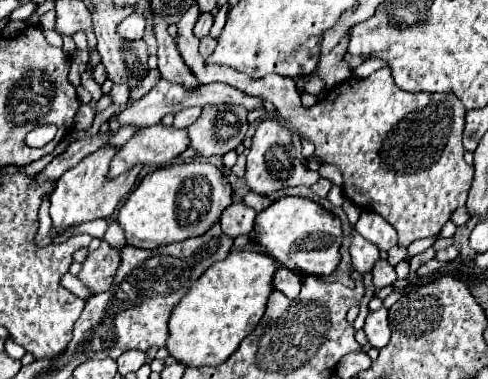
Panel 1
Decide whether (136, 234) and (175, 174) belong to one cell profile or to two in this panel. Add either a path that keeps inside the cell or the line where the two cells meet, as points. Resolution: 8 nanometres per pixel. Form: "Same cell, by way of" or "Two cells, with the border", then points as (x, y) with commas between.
Same cell, by way of (152, 225)

